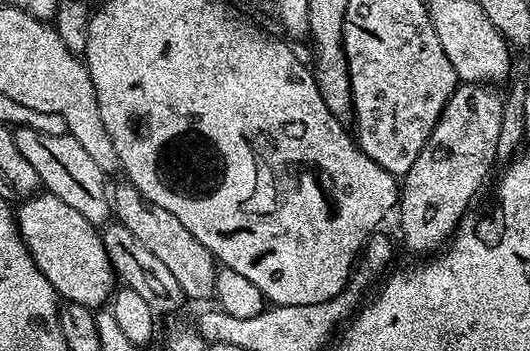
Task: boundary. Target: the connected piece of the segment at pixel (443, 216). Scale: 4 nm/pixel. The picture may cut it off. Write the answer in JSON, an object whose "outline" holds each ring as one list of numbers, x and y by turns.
{"outline":[[480,81,458,85,443,108,427,144,399,186,401,234,406,246,417,254,437,252,457,233,461,219,474,205,473,197,498,165,496,148,502,130,502,95]]}

